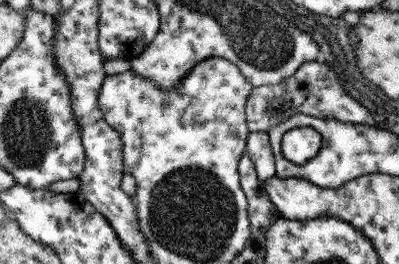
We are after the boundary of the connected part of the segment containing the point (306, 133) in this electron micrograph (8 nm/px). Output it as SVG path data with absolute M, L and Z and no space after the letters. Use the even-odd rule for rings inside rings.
M294 128L281 137L281 153L288 161L304 165L315 156L321 137L312 128Z

